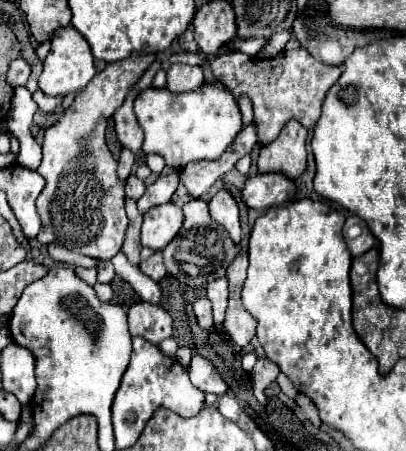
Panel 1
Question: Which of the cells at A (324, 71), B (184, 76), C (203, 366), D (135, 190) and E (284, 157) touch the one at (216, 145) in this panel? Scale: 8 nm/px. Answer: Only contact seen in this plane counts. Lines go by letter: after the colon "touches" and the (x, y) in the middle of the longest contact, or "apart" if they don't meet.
A: touches (227, 89)
B: touches (183, 91)
C: apart
D: apart
E: apart

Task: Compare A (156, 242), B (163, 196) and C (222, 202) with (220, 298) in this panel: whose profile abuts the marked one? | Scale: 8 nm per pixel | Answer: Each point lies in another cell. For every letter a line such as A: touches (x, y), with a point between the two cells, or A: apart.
A: apart
B: apart
C: apart

